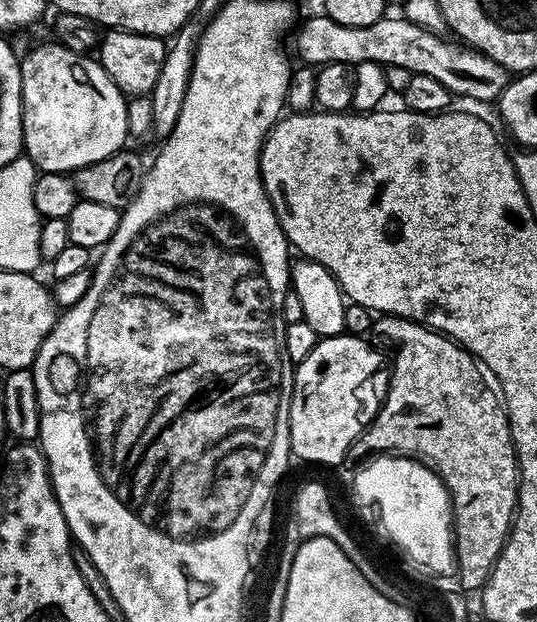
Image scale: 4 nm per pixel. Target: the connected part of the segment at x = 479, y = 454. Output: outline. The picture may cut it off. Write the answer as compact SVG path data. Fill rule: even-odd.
M379 315L371 324L369 332L374 346L389 353L389 359L395 364L391 367L391 384L387 387L387 395L382 400L379 412L375 414L366 431L356 439L351 446L350 454L360 455L360 460L367 461L377 459L377 453L403 453L405 449L421 449L421 459L431 465L437 473L437 478L445 485L448 495L451 497L451 514L453 516L453 538L455 540L455 566L457 568L458 586L464 592L471 589L483 588L487 583L487 578L491 576L491 569L495 566L497 557L503 551L503 545L507 541L507 536L511 534L511 525L515 518L515 508L519 497L519 464L515 457L515 442L511 440L511 426L507 420L507 412L501 402L500 396L493 390L492 384L483 380L485 371L477 362L475 356L471 355L463 347L459 346L454 339L432 331L429 327L424 327L422 323L414 323L412 319L402 319L396 315Z

